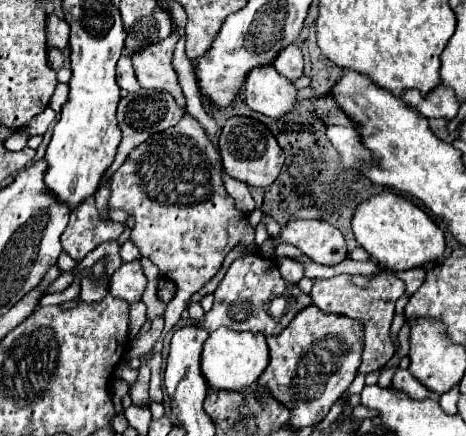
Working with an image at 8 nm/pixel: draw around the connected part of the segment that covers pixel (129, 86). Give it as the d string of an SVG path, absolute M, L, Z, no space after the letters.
M122 56L118 60L118 68L116 68L116 80L118 80L118 86L122 90L128 90L128 92L138 92L140 90L140 84L134 76L134 68L132 68L132 62L128 56Z

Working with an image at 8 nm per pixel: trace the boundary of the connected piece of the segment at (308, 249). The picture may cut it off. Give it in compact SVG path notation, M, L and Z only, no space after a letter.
M292 220L276 242L290 242L318 264L339 264L348 251L343 234L322 220Z

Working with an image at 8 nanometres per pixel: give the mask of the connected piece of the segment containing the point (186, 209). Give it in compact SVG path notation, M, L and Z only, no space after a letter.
M186 114L174 128L150 136L128 154L122 168L112 176L108 204L112 208L122 208L136 218L130 240L140 248L144 258L152 260L160 268L164 278L178 286L178 292L168 302L168 310L164 314L164 332L154 348L142 358L138 380L130 388L132 404L146 406L150 402L148 360L152 354L162 352L166 332L170 332L180 320L190 296L216 276L226 254L238 244L246 250L256 248L254 226L250 226L248 216L236 208L234 198L226 192L220 154L198 120L190 114Z

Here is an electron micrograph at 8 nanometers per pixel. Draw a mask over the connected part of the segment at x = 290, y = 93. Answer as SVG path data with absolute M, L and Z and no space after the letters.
M272 66L254 68L246 78L246 104L268 118L280 120L290 114L298 100L298 88Z

